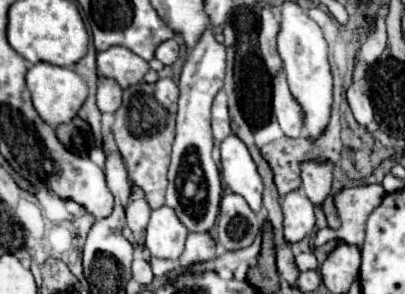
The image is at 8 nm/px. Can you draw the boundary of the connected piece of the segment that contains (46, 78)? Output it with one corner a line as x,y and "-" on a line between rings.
38,62
28,70
26,84
28,84
28,90
32,94
34,108
38,110
38,114
50,126
58,126
58,124
70,122
76,116
76,112
80,110
80,106
84,104
86,96
88,96
86,82
72,68
60,68
60,66
46,64
46,62

